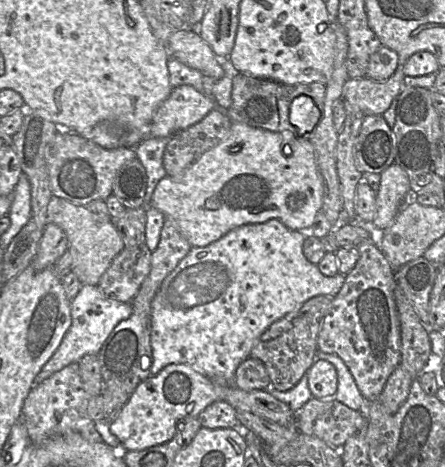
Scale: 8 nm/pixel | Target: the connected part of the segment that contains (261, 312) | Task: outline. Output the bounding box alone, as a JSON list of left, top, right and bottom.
[150,219,345,382]

